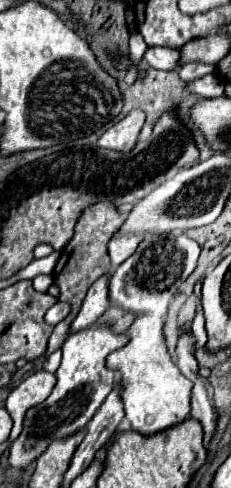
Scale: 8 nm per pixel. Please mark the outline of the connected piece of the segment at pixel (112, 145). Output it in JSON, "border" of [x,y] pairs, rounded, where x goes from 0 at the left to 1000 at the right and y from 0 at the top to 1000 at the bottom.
{"border":[[[610,223],[558,227],[524,248],[506,248],[489,260],[472,260],[420,289],[446,305],[506,305],[506,309],[567,309],[593,293],[593,277],[628,252],[628,232]]]}

